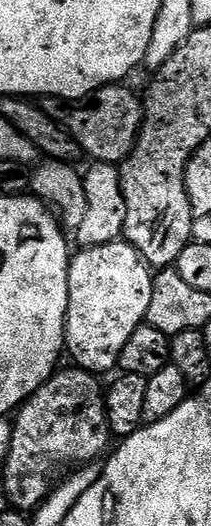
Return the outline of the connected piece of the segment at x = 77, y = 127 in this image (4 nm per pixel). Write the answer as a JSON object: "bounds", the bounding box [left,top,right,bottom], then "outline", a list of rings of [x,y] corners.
{"bounds":[41,85,143,164],"outline":[[[112,85],[97,89],[84,99],[44,98],[41,109],[54,123],[65,128],[79,142],[80,152],[96,163],[122,164],[131,156],[139,127],[143,123],[143,105],[127,85]]]}

